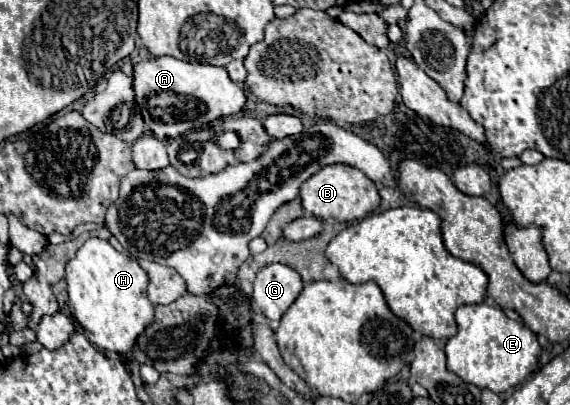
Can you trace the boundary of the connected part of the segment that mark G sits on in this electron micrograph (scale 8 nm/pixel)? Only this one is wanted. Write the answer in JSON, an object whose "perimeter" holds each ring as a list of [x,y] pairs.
{"perimeter":[[[282,263],[266,265],[254,279],[254,303],[270,321],[280,321],[300,291],[300,275]]]}

